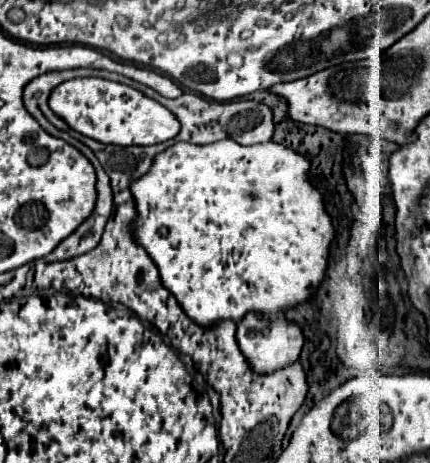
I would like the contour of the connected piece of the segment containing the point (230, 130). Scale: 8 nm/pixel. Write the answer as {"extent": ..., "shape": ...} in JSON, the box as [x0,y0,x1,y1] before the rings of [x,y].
{"extent":[175,99,273,145],"shape":[[[205,99],[205,113],[177,113],[183,129],[175,137],[175,141],[187,141],[195,145],[207,145],[221,139],[233,139],[239,145],[255,145],[267,143],[273,133],[273,117],[271,109],[259,101],[209,101]]]}

